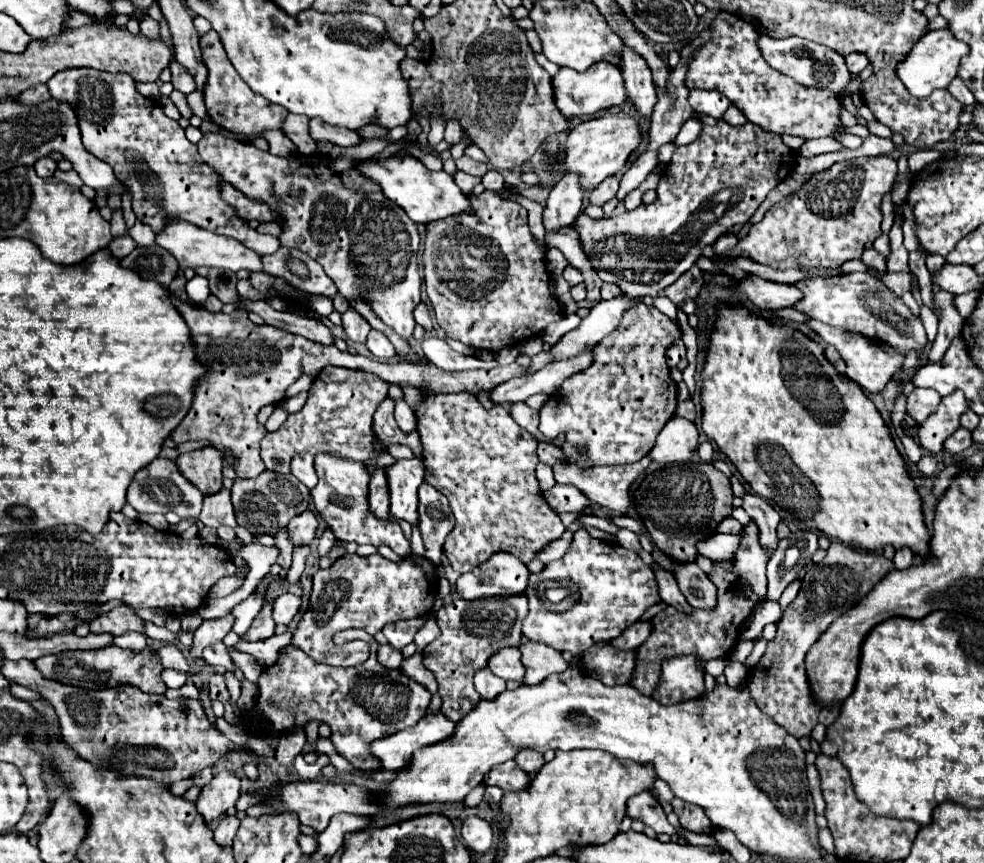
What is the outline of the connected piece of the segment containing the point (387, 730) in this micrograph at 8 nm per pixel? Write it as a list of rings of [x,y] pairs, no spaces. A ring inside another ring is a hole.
[[[369,639],[369,673],[367,663],[357,667],[329,667],[313,661],[299,647],[287,645],[279,651],[277,663],[265,667],[257,681],[257,701],[249,711],[249,727],[257,737],[281,735],[291,727],[305,729],[311,721],[327,723],[333,731],[333,745],[339,755],[359,769],[377,769],[379,761],[369,753],[369,743],[415,725],[429,705],[431,693],[411,681],[399,669],[387,669],[377,661],[379,643]]]

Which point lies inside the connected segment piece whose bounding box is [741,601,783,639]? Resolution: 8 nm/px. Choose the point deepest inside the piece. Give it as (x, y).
(767, 612)

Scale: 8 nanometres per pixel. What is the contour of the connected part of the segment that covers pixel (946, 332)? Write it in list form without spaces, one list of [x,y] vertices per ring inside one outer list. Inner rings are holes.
[[[939,291],[933,298],[933,313],[938,317],[938,332],[933,341],[933,349],[929,353],[931,361],[939,361],[951,341],[961,335],[966,320],[957,313],[955,295],[946,291]]]

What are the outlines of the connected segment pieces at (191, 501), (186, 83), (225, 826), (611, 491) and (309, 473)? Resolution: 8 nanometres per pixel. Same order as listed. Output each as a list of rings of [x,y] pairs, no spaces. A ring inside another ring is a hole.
[[[153,459],[147,467],[139,469],[127,489],[127,503],[135,507],[137,513],[167,513],[175,511],[181,519],[197,517],[201,511],[203,495],[197,487],[193,487],[177,469],[177,465],[169,459]]]
[[[171,61],[169,69],[171,69],[171,73],[173,73],[171,83],[173,83],[173,87],[175,87],[177,91],[181,91],[181,93],[185,93],[185,95],[191,93],[191,91],[195,91],[195,81],[191,79],[191,75],[187,75],[187,71],[183,71],[183,67],[179,67],[179,63]]]
[[[223,817],[215,829],[215,843],[219,843],[221,847],[231,847],[237,827],[239,827],[237,817]]]
[[[645,455],[641,461],[637,461],[633,465],[613,465],[613,467],[581,469],[581,467],[575,467],[573,463],[555,463],[553,473],[555,473],[557,483],[575,485],[579,491],[583,491],[583,495],[587,495],[587,499],[591,503],[597,503],[597,505],[607,507],[607,509],[617,511],[617,513],[625,513],[629,507],[629,487],[649,467],[649,463],[651,463],[649,455]]]
[[[295,455],[291,459],[291,473],[299,481],[303,481],[309,489],[313,489],[317,483],[317,475],[313,469],[313,455]]]

